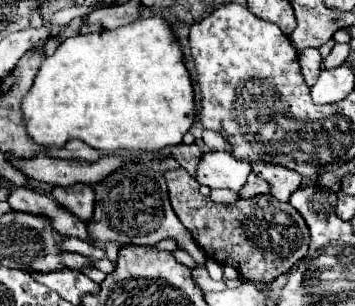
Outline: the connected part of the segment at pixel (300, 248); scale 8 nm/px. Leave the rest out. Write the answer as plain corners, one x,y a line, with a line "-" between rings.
184,168
170,170
164,178
168,184
170,204
180,222
194,236
196,244
208,258
234,266
246,280
268,284
306,256
310,232
304,218
292,204
274,200
270,194
240,198
232,204
218,204
198,192
198,182

